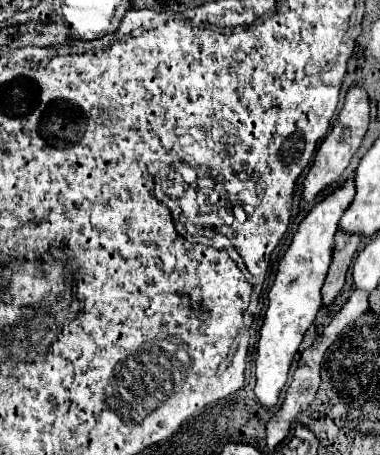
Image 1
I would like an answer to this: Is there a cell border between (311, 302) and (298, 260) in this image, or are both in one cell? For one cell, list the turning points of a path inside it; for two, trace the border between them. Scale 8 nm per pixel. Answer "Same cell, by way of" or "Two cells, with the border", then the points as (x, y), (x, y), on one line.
Same cell, by way of (307, 302), (302, 290)

